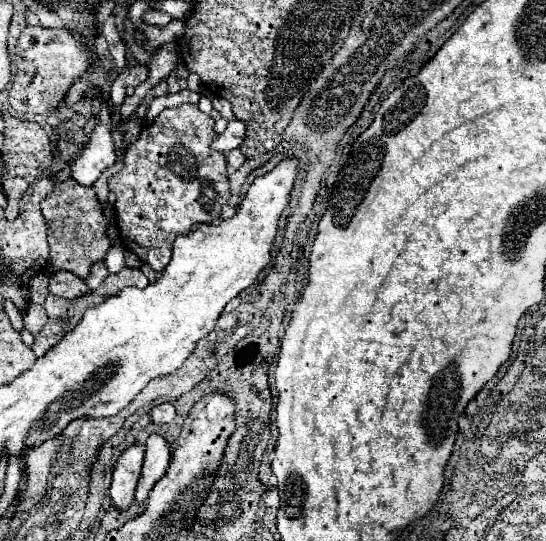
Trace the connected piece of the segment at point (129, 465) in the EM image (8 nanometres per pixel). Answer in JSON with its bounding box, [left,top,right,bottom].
[110,444,144,510]

